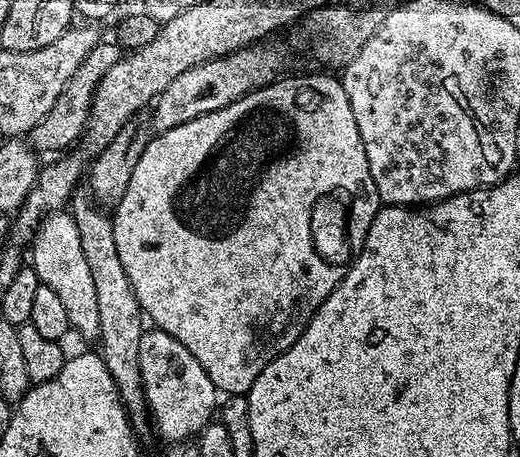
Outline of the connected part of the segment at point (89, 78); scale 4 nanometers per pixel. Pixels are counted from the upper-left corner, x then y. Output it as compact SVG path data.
M101 41L98 45L94 45L94 49L90 49L86 61L82 61L82 65L78 65L74 77L70 77L70 81L66 81L66 89L60 94L58 101L54 101L54 109L50 109L50 113L46 113L46 117L42 117L42 121L38 125L34 125L34 129L30 133L30 142L37 152L64 153L73 145L79 144L80 137L84 134L84 126L88 123L88 116L92 113L92 98L98 89L98 81L102 81L102 77L106 77L106 73L110 69L110 65L114 65L121 58L121 48L112 41L111 43Z

